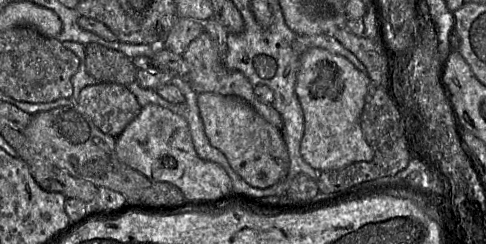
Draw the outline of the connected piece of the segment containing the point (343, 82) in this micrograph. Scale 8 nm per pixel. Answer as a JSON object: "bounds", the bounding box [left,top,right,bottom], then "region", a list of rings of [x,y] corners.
{"bounds":[295,47,374,171],"region":[[[315,47],[300,57],[295,92],[304,114],[304,134],[300,153],[318,171],[334,170],[353,162],[371,161],[374,152],[367,144],[360,118],[370,83],[366,73],[356,69],[345,57]]]}

